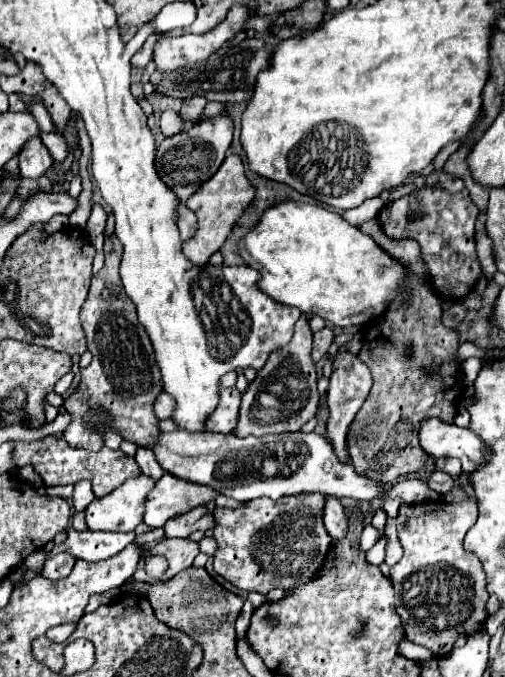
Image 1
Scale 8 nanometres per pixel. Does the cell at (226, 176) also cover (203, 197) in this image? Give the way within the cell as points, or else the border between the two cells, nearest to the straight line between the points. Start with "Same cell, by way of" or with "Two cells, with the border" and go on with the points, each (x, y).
Same cell, by way of (221, 193)

